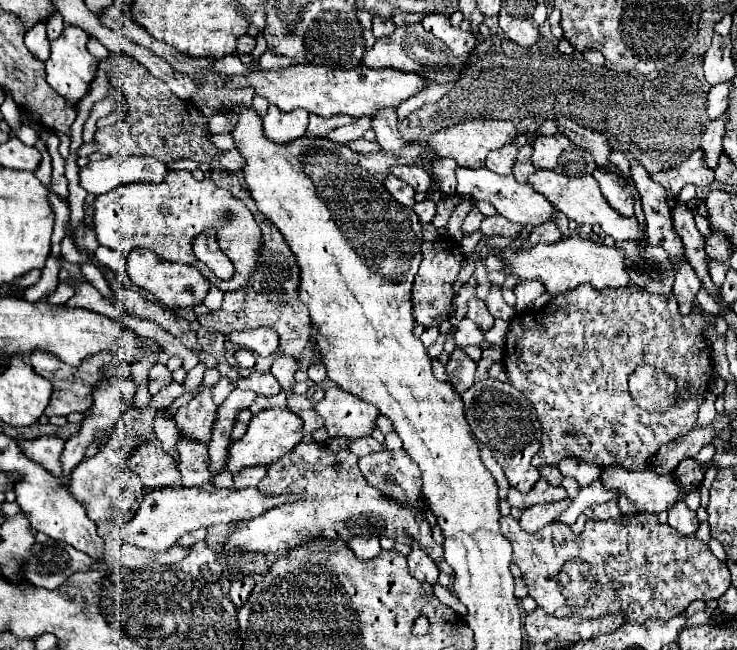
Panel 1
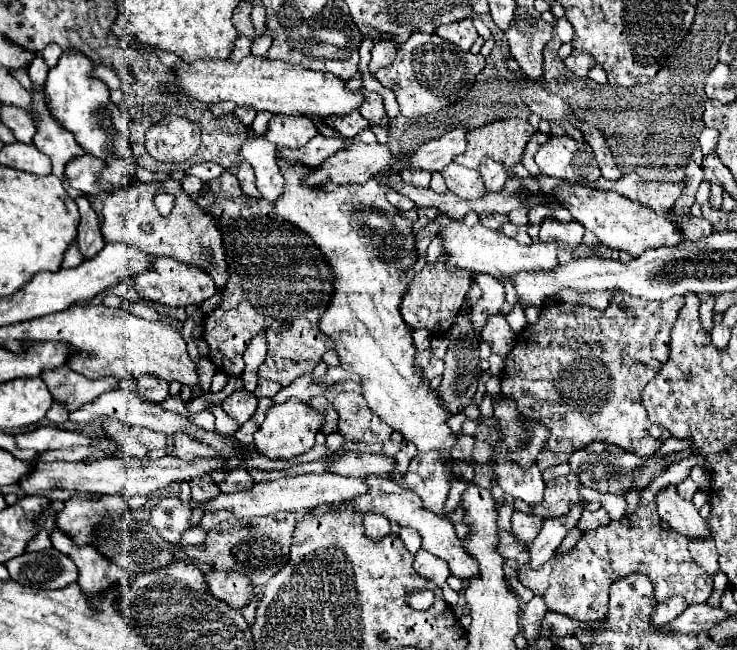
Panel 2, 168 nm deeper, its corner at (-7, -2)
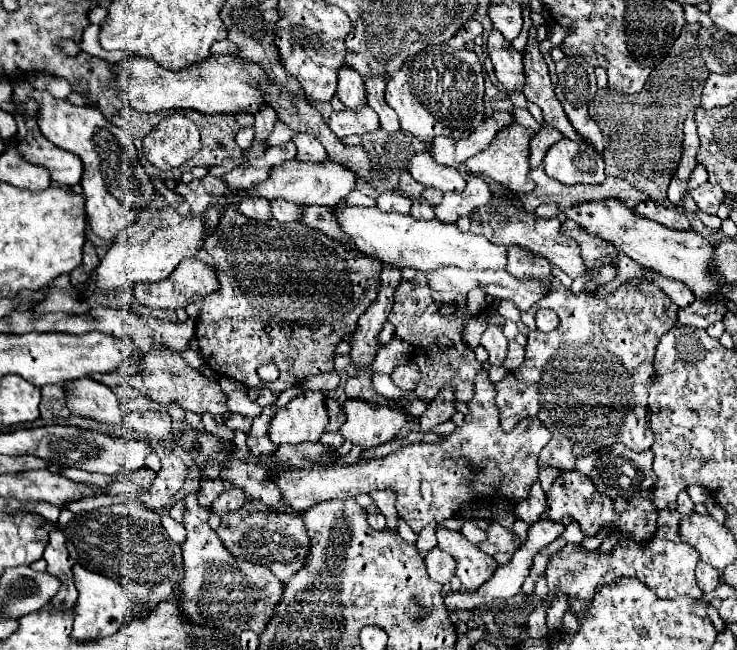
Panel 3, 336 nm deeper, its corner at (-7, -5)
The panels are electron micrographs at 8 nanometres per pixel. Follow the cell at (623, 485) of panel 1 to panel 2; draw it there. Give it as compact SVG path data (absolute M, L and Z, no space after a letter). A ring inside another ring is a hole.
M666 486L656 494L658 514L664 522L670 524L672 530L690 538L690 540L710 540L712 528L708 520L700 516L690 500L682 500L676 494L676 486Z

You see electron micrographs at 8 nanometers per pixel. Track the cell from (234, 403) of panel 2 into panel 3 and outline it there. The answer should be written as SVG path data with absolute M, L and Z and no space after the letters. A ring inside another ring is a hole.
M220 377L220 387L224 389L224 395L228 397L228 409L232 409L232 413L250 415L250 417L256 417L262 413L262 407L256 401L248 399L246 385L240 385L238 381L228 377Z

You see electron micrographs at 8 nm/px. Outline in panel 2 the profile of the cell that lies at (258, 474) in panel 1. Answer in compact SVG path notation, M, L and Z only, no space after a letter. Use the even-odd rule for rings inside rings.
M234 470L230 474L226 474L226 478L218 484L220 492L240 492L240 490L248 490L248 486L252 486L252 478L246 470Z

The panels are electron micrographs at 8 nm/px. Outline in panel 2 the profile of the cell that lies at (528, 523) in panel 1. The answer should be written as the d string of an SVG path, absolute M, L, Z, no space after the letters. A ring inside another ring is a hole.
M520 510L512 512L512 536L516 538L516 542L532 542L536 538L536 534L540 532L542 526L542 518L524 514Z

